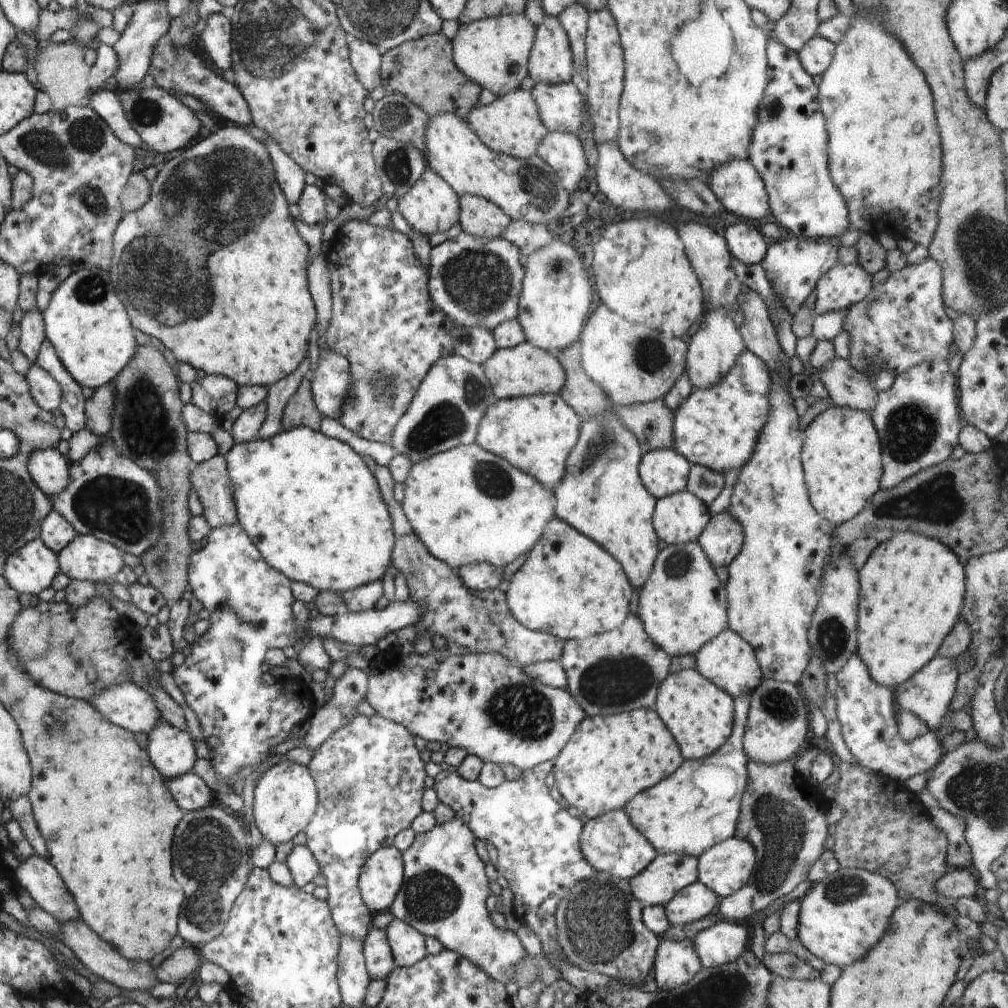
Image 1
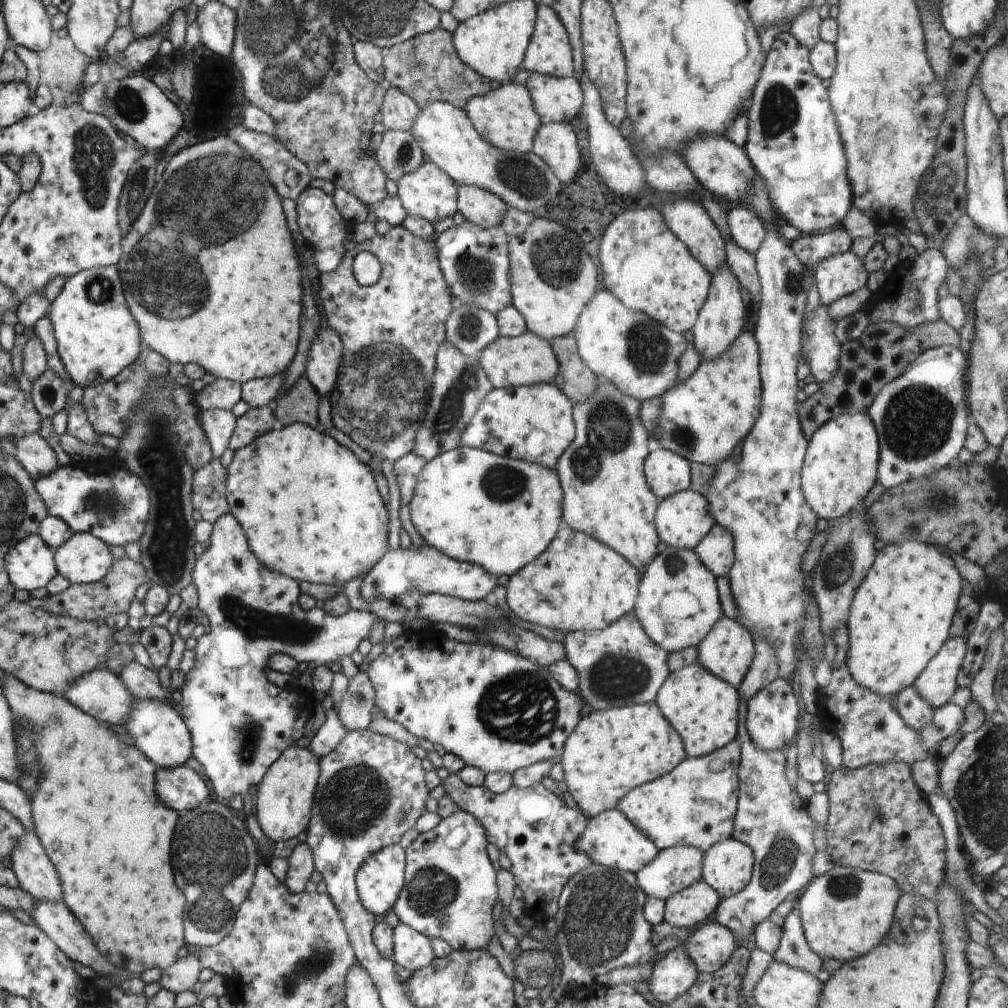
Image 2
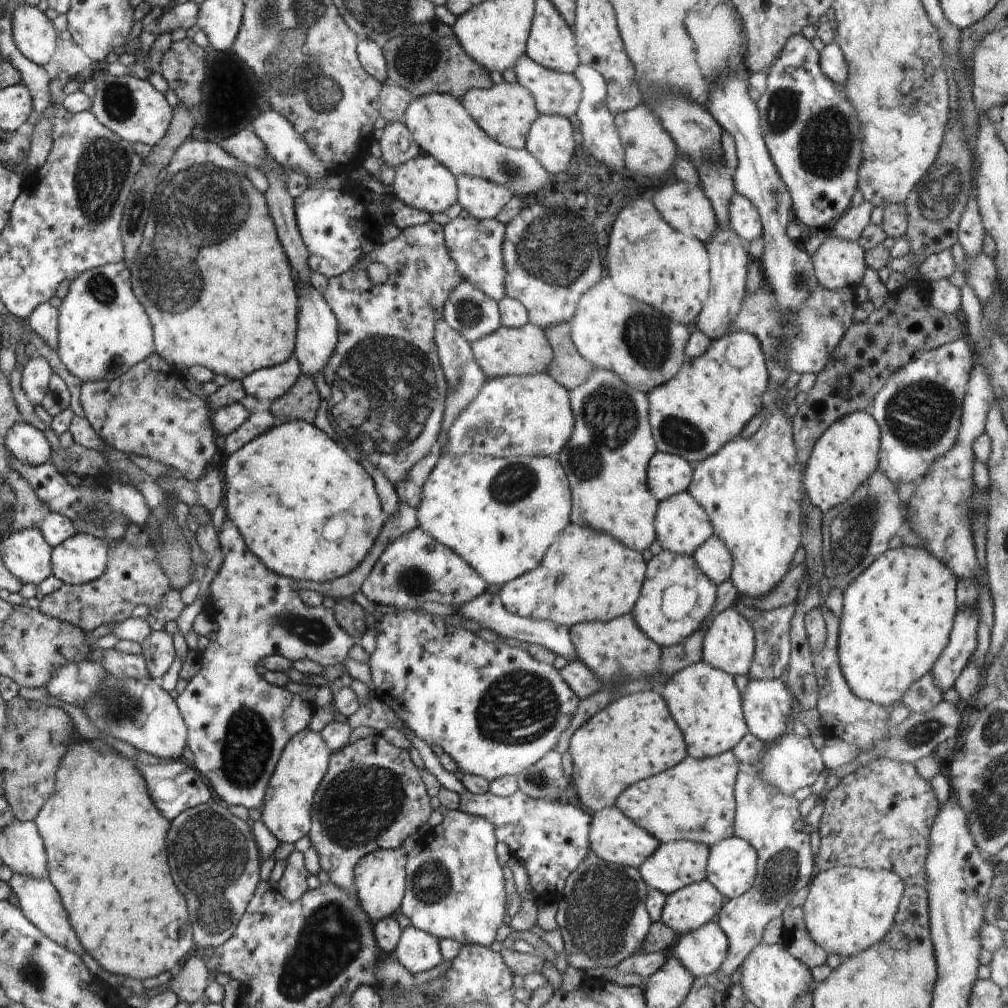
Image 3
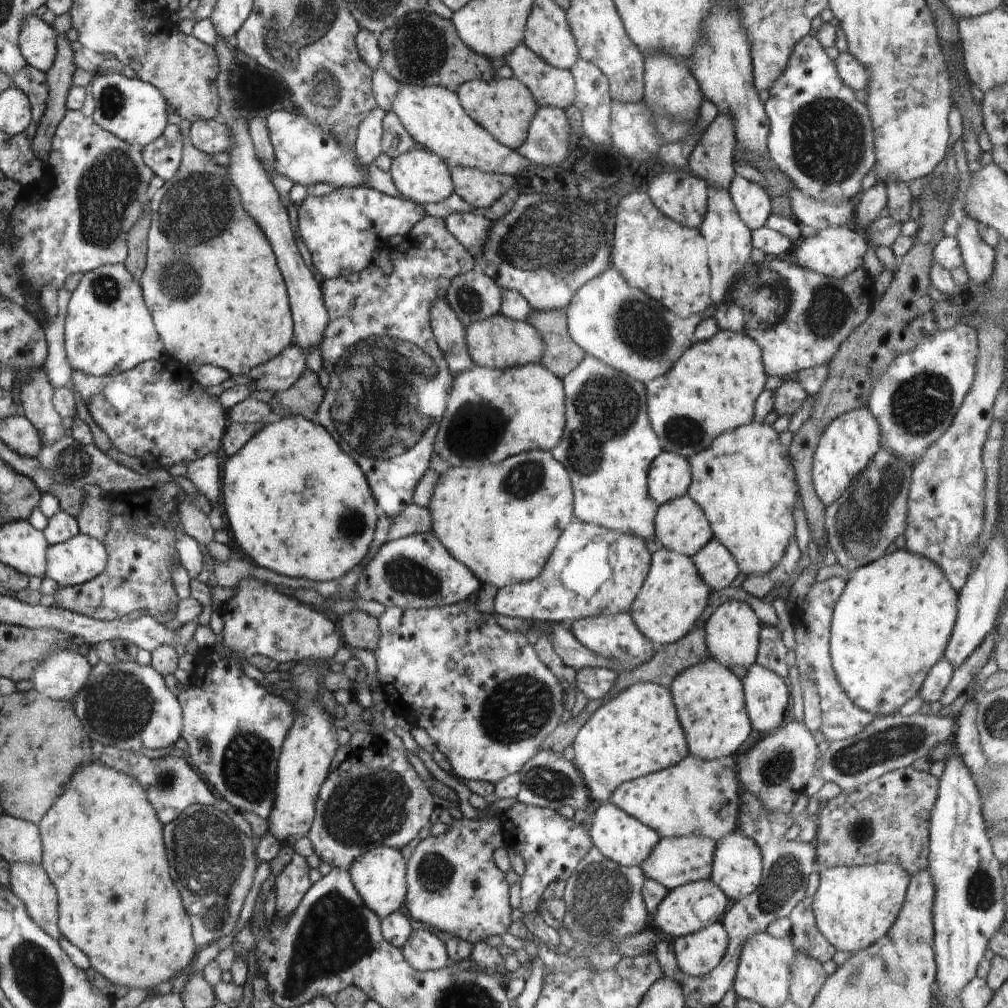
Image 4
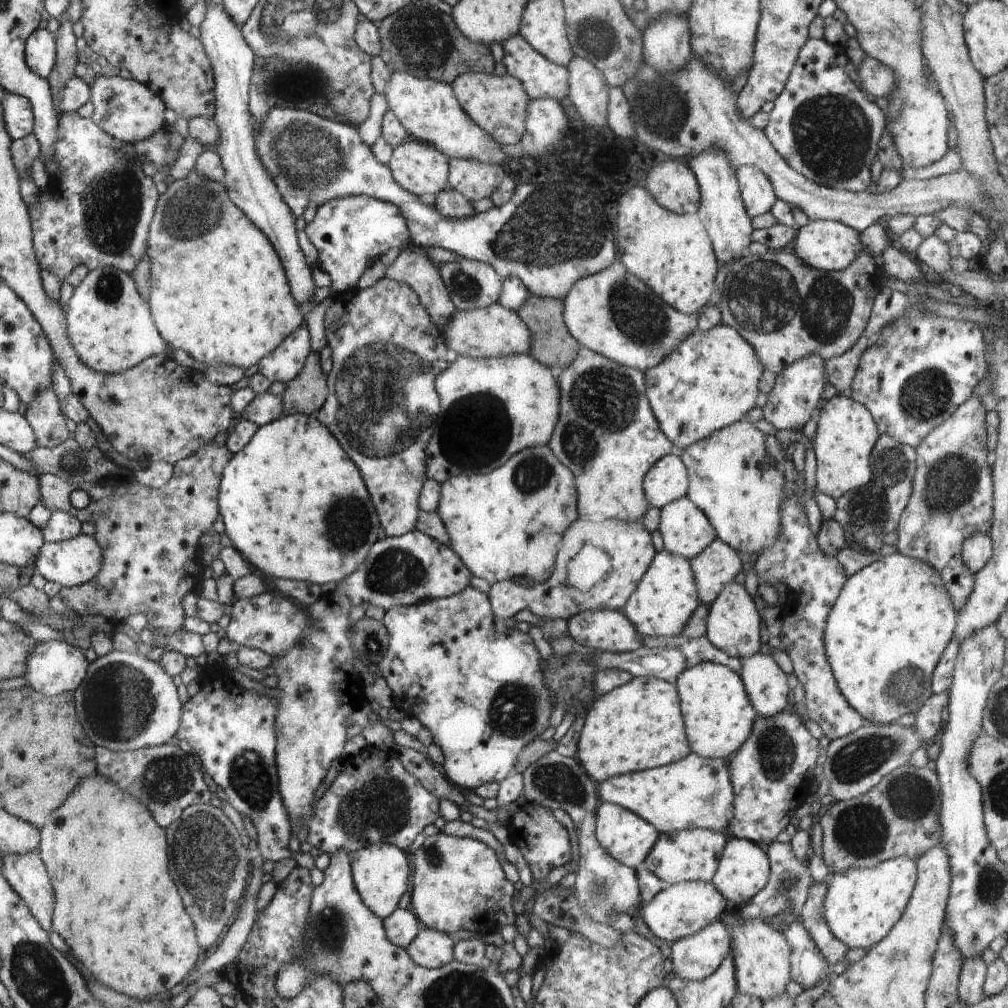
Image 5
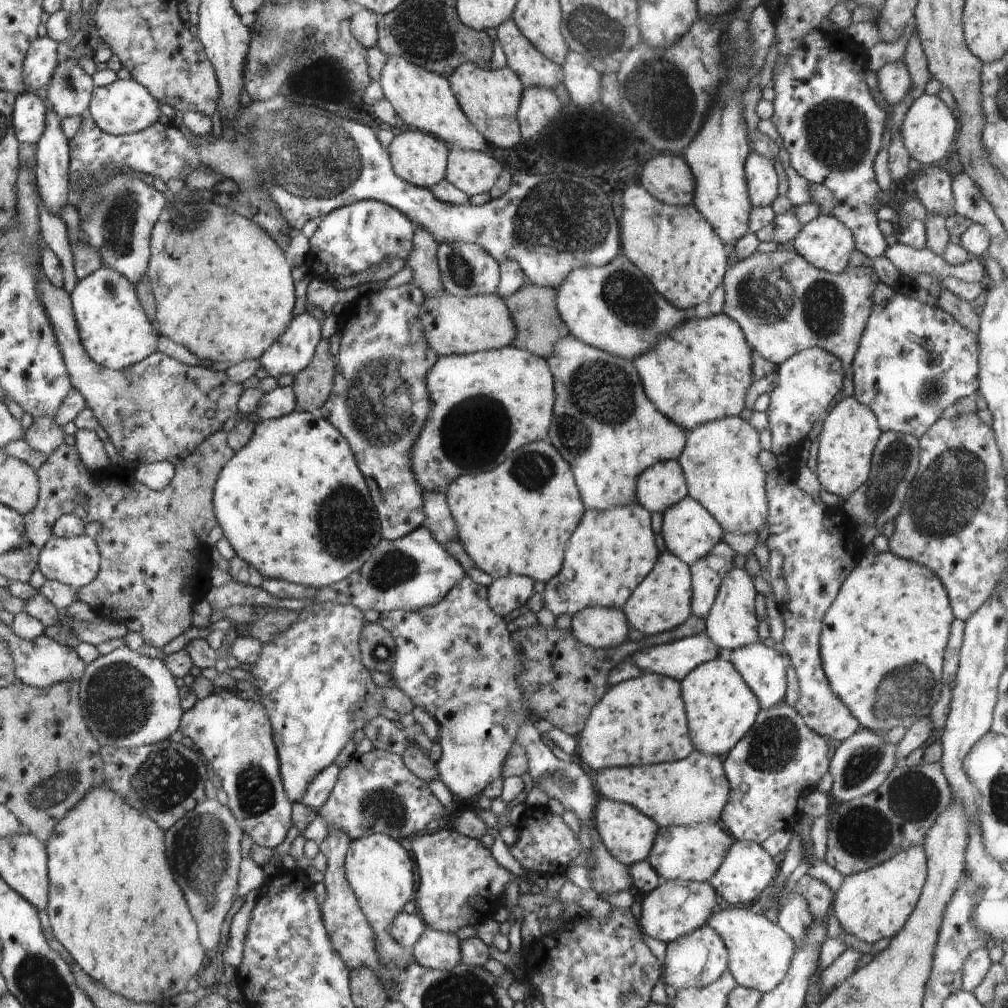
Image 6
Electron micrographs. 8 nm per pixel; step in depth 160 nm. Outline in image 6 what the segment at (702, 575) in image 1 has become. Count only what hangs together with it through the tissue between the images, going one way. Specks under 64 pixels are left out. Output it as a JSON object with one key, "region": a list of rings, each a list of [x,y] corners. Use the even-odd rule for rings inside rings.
{"region":[[[669,551],[660,553],[652,572],[640,582],[628,598],[623,612],[627,622],[646,635],[658,635],[676,629],[691,616],[691,573],[690,568]]]}

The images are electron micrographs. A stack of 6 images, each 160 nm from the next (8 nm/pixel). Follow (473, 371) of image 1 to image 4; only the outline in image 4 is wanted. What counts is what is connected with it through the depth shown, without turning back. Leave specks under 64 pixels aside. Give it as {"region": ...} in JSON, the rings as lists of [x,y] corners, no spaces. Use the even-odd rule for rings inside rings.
{"region":[[[434,299],[430,307],[432,332],[452,376],[470,370],[476,364],[467,349],[465,326],[458,320],[448,301]]]}

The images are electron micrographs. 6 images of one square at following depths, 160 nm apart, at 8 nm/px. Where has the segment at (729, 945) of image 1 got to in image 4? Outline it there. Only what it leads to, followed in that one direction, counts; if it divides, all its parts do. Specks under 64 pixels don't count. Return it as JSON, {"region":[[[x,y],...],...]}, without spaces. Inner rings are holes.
{"region":[[[721,922],[709,924],[688,936],[677,937],[674,952],[684,974],[706,976],[723,959],[729,945],[728,934]]]}

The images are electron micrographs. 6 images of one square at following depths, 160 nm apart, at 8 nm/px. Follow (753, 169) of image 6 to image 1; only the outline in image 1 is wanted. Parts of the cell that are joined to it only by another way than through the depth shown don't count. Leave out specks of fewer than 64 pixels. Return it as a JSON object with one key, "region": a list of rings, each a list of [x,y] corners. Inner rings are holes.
{"region":[[[750,221],[732,224],[726,228],[724,239],[729,252],[747,265],[763,263],[768,252],[759,224]]]}

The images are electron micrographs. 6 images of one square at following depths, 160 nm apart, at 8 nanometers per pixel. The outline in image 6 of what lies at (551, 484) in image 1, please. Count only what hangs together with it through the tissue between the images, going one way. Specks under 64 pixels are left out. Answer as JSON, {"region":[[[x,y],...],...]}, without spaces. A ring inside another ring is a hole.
{"region":[[[506,346],[466,355],[439,355],[426,374],[426,390],[432,412],[410,452],[410,470],[423,492],[446,495],[456,478],[494,469],[520,446],[548,438],[555,404],[554,378],[546,359],[532,352]]]}

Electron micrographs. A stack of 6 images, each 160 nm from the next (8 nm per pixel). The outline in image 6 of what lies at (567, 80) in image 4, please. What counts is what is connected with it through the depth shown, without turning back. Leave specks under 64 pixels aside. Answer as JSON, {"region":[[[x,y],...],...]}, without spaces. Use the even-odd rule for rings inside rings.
{"region":[[[512,19],[500,24],[497,27],[498,42],[502,46],[502,50],[508,60],[507,68],[520,78],[523,88],[530,88],[530,86],[542,86],[545,88],[554,89],[559,83],[563,83],[563,72],[560,65],[545,58],[536,48],[524,37],[524,34],[518,30],[516,24]]]}

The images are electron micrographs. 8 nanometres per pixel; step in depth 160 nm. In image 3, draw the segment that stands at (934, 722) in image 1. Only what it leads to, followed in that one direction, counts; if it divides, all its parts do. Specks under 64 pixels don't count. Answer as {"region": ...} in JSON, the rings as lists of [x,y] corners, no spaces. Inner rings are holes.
{"region":[[[977,604],[956,613],[948,644],[931,670],[936,686],[943,694],[955,685],[960,673],[973,658],[977,647],[978,619]]]}

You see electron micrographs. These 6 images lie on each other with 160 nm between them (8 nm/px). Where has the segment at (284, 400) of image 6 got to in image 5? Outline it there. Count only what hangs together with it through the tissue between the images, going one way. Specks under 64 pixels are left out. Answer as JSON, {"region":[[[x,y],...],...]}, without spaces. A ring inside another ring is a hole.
{"region":[[[268,392],[257,394],[246,408],[244,408],[241,419],[250,420],[258,427],[265,426],[284,415],[284,404],[282,395],[274,396]]]}

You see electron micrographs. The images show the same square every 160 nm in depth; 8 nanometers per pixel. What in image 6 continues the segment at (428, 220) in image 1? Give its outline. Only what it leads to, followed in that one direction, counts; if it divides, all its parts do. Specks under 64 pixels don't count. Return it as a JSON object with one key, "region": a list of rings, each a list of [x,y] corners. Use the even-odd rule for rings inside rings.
{"region":[[[407,129],[396,134],[386,150],[389,152],[394,173],[413,186],[430,189],[446,176],[448,146],[430,134],[417,129]]]}

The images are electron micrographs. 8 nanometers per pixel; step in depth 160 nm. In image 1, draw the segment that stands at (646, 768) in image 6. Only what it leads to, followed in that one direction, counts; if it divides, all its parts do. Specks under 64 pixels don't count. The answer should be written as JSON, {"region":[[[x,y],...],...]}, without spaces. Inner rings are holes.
{"region":[[[750,695],[733,699],[734,725],[731,736],[720,749],[705,758],[684,759],[673,773],[628,800],[624,812],[632,826],[642,834],[657,854],[686,854],[700,857],[708,848],[734,837],[741,812],[741,799],[748,785],[748,756],[744,751],[744,734],[750,710]]]}

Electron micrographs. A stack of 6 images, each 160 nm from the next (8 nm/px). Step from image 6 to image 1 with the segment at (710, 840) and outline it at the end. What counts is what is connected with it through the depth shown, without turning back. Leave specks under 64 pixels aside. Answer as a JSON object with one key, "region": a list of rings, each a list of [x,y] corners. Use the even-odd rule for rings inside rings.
{"region":[[[657,854],[652,863],[629,880],[632,894],[642,906],[667,903],[698,880],[698,857],[686,854]]]}

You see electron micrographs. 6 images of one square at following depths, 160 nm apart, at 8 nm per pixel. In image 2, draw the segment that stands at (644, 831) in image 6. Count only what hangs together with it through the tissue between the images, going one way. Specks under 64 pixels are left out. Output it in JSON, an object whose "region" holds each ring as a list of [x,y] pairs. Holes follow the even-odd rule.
{"region":[[[617,808],[588,818],[586,828],[578,840],[579,848],[594,863],[608,868],[636,874],[659,853],[659,848],[640,829],[637,829]]]}

